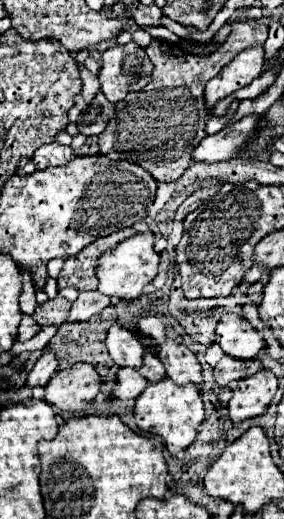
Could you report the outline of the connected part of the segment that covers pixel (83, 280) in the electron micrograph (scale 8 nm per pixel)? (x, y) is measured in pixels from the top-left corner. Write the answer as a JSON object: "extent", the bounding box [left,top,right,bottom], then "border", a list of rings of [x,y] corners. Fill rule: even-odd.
{"extent":[57,228,135,290],"border":[[[123,228],[117,230],[109,236],[97,238],[95,242],[87,244],[79,254],[65,258],[63,270],[59,272],[57,278],[57,286],[65,288],[65,286],[75,286],[79,290],[97,290],[97,276],[95,276],[95,260],[103,254],[103,250],[113,248],[119,240],[123,240],[125,236],[133,236],[135,228]]]}

